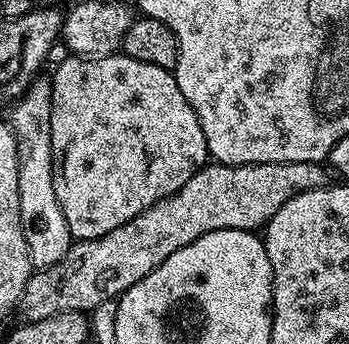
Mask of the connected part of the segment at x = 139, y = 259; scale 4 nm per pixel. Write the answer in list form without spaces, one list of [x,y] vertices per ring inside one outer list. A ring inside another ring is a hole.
[[[207,163],[179,191],[156,201],[147,211],[135,215],[123,227],[115,227],[99,239],[74,241],[67,255],[50,269],[39,269],[23,287],[17,313],[22,322],[47,319],[56,313],[79,313],[98,309],[105,301],[120,298],[139,279],[151,275],[167,255],[195,243],[205,233],[224,229],[257,231],[287,203],[303,191],[324,189],[327,184],[324,164],[259,163],[223,165]]]

